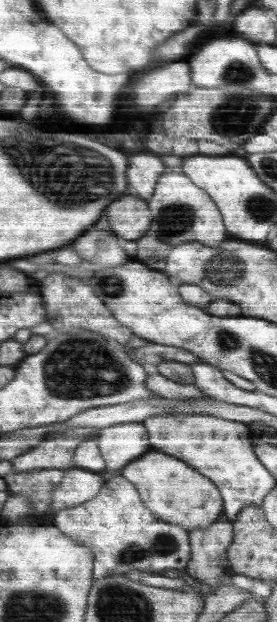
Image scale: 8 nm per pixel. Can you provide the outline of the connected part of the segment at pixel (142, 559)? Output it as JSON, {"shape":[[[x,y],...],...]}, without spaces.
{"shape":[[[124,474],[111,477],[97,499],[59,513],[55,519],[63,532],[93,550],[96,580],[131,571],[163,573],[171,568],[185,569],[191,562],[191,539],[187,530],[154,516],[141,500],[136,485],[125,479]]]}

